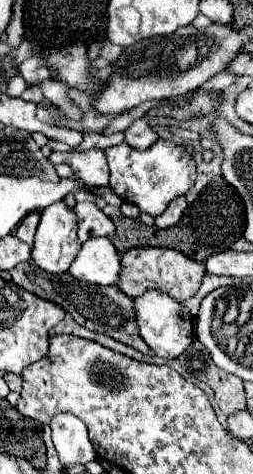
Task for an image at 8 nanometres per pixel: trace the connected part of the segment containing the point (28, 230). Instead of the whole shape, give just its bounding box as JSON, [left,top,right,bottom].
[17,212,39,246]

